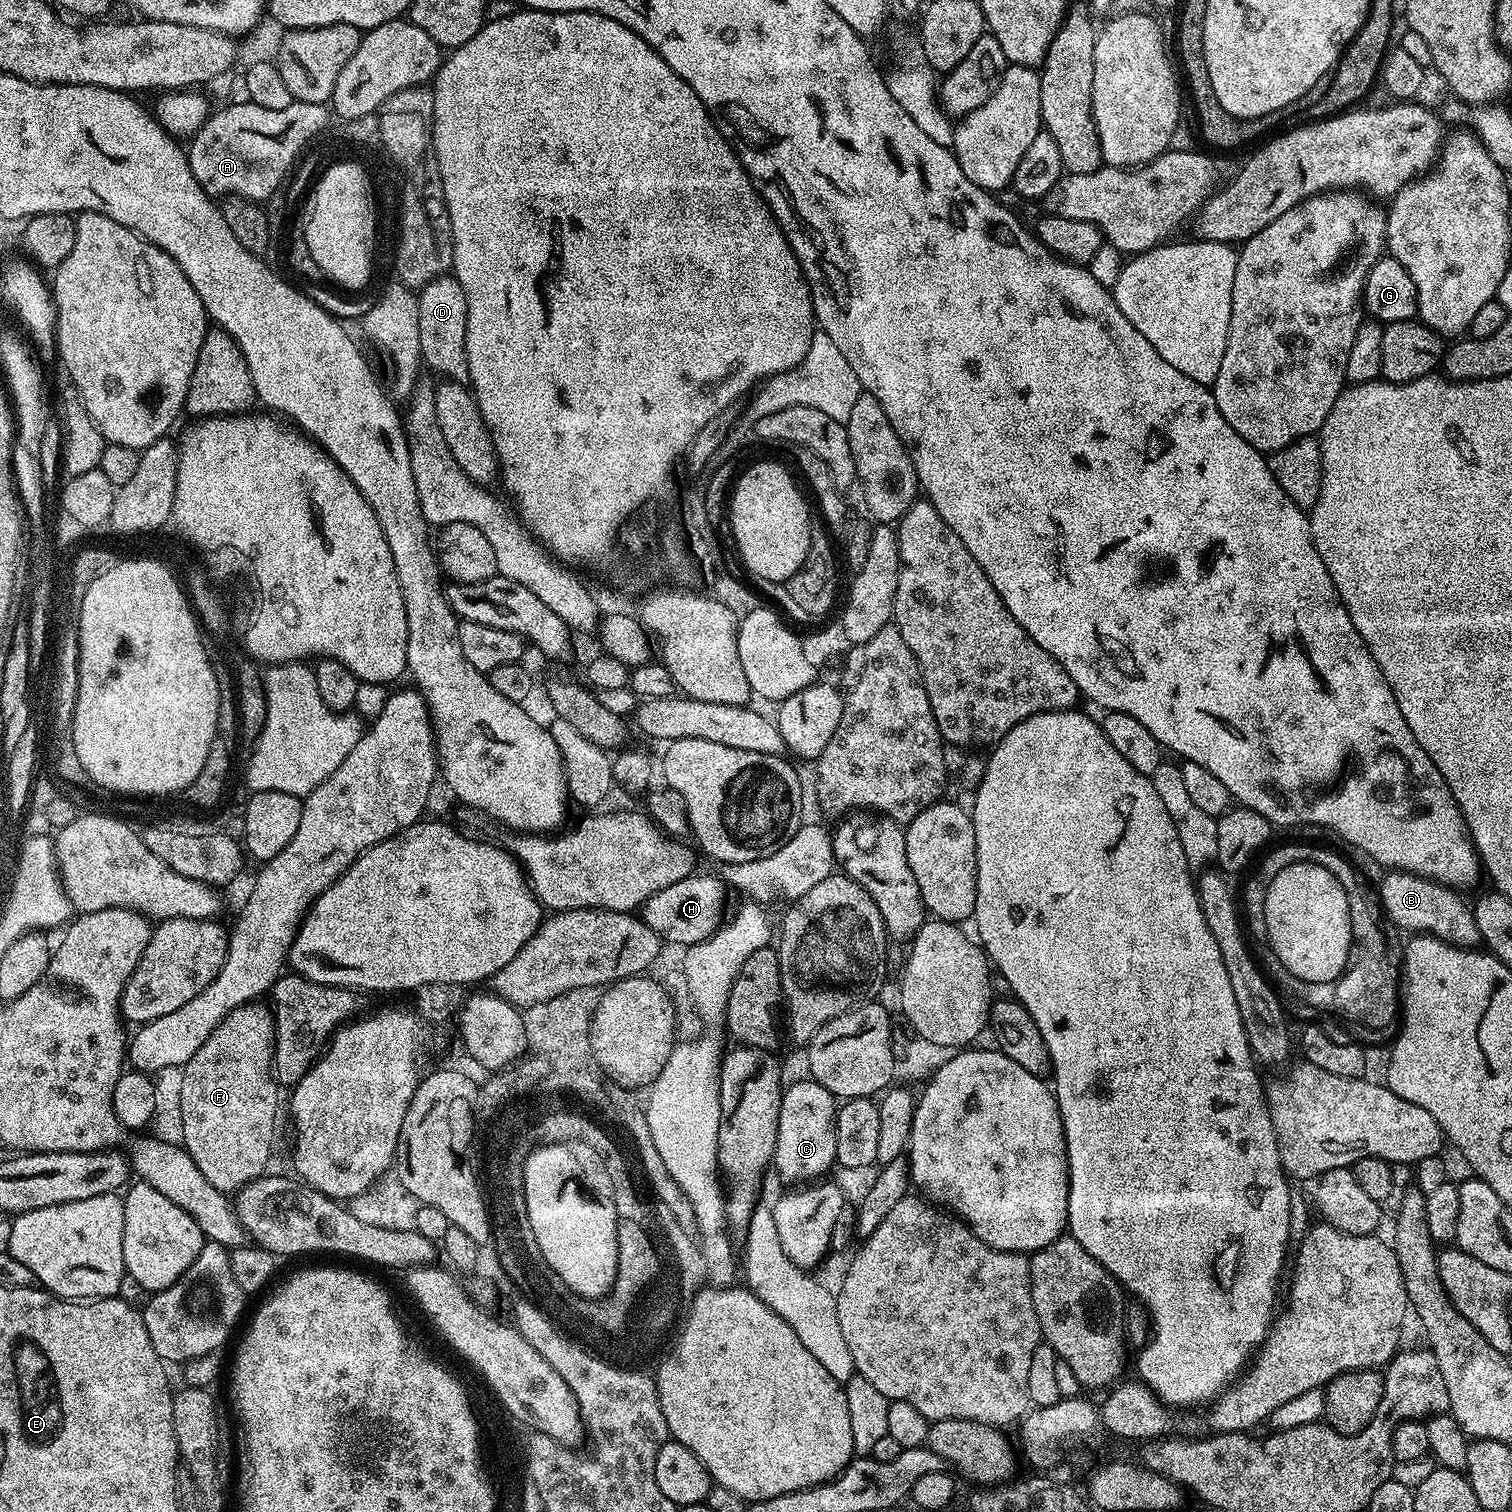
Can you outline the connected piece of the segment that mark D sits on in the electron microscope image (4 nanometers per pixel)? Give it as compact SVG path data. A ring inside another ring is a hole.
M445 274L419 289L418 298L419 348L425 367L434 370L443 379L467 383L469 363L466 362L465 344L469 306L463 286L456 280L455 275Z

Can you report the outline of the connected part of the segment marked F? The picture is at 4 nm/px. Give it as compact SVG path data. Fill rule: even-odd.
M253 1002L243 1004L234 1009L230 1014L226 1014L226 1018L222 1018L222 1022L210 1034L210 1038L206 1038L206 1042L202 1042L202 1046L198 1046L198 1054L194 1054L194 1058L190 1058L190 1062L186 1062L180 1076L180 1136L182 1146L190 1154L190 1158L194 1158L194 1166L198 1166L198 1170L202 1170L202 1174L206 1178L206 1182L210 1182L210 1186L214 1186L220 1192L225 1194L235 1194L241 1188L265 1175L269 1171L268 1159L272 1156L272 1143L276 1140L276 1088L278 1089L278 1081L272 1071L272 1055L276 1052L276 1020L272 1017L271 1007L264 1002Z

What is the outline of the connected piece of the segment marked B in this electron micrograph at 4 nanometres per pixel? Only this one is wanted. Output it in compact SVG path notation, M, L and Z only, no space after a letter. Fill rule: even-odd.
M1388 870L1378 885L1378 895L1387 923L1405 928L1408 934L1427 934L1445 940L1459 948L1476 948L1481 943L1478 922L1474 922L1472 904L1464 901L1459 891L1447 888L1425 876L1413 872Z

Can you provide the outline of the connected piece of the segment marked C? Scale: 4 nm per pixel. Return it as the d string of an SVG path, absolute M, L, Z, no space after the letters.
M811 1078L796 1080L785 1087L782 1094L782 1106L778 1114L778 1134L776 1135L776 1155L774 1157L774 1169L784 1180L789 1180L789 1185L796 1186L801 1182L812 1182L820 1176L828 1167L833 1167L836 1159L836 1109L837 1097L832 1095L826 1086Z

